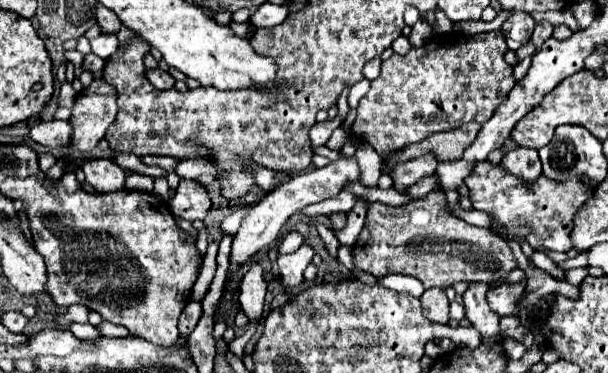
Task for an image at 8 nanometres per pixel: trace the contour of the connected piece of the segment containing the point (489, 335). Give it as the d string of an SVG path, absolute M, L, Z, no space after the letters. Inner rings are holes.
M469 282L463 300L467 310L467 320L477 328L483 336L483 344L497 344L499 342L499 314L495 314L487 304L487 290L491 286L485 282Z

